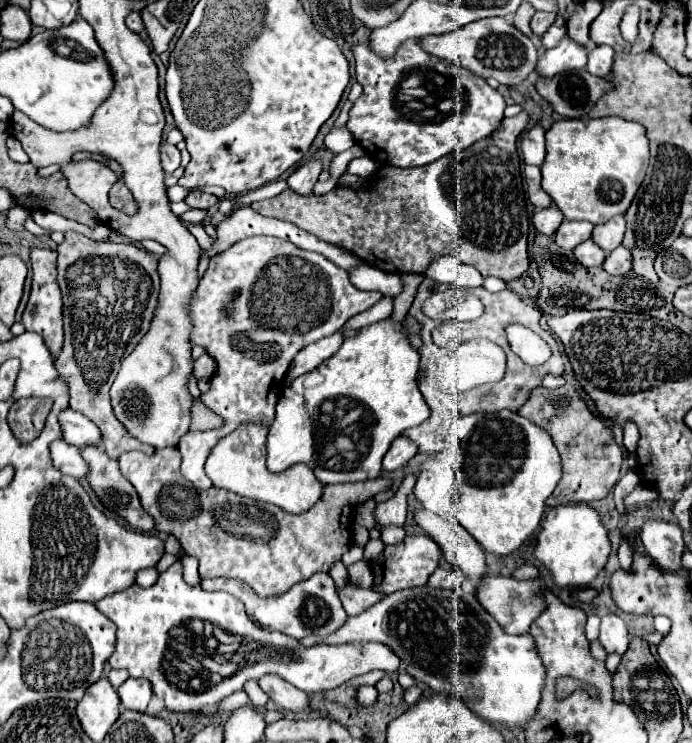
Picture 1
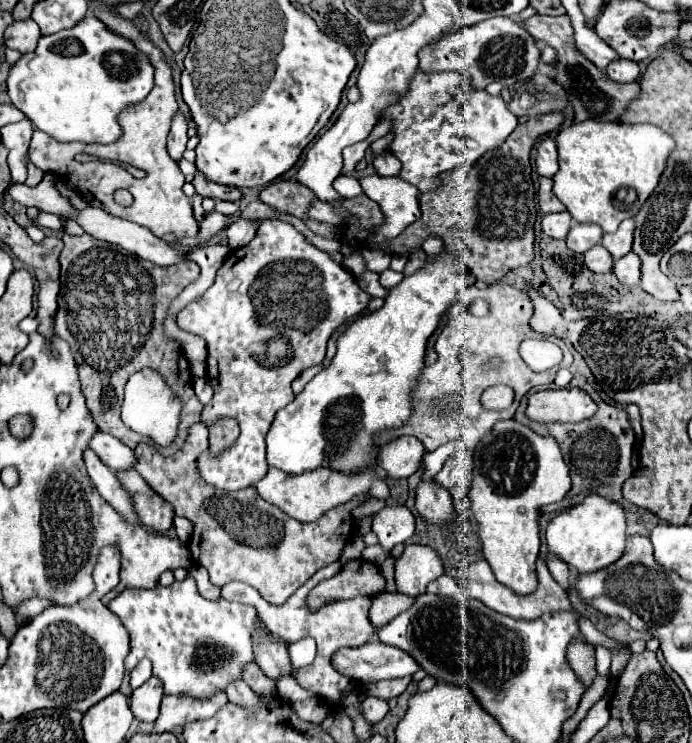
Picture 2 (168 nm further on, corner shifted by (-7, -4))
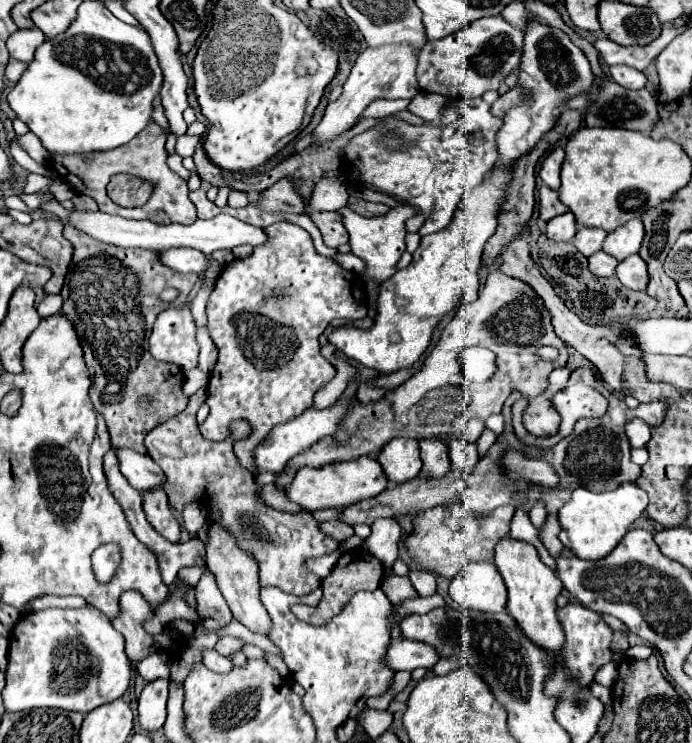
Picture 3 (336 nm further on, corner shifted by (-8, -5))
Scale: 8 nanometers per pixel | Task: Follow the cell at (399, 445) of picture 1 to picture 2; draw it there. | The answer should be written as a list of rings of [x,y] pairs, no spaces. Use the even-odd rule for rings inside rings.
[[[401,436],[381,446],[377,452],[377,466],[381,466],[389,478],[409,478],[421,466],[425,446],[415,436]]]

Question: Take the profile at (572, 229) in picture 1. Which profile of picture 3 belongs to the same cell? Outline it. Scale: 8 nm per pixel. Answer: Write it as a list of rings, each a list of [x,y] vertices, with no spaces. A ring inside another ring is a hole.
[[[580,227],[580,229],[576,231],[576,235],[574,235],[572,243],[576,245],[576,249],[578,249],[582,255],[590,257],[592,253],[596,253],[596,251],[600,251],[600,249],[602,249],[604,237],[606,237],[604,229],[590,229],[590,227]]]

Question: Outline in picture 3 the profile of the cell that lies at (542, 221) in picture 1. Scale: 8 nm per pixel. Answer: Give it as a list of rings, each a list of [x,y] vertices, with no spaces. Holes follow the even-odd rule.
[[[564,213],[560,217],[554,217],[552,221],[546,223],[546,235],[552,241],[572,241],[574,233],[576,233],[576,221],[572,213]]]

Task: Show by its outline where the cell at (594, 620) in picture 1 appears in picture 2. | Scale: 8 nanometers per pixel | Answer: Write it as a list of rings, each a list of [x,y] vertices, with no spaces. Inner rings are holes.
[[[597,646],[595,650],[597,650],[597,676],[607,676],[611,666],[611,654],[603,646]]]

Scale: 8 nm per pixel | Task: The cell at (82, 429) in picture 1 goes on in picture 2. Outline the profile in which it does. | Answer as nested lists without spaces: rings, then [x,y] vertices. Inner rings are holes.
[[[97,432],[91,442],[89,448],[93,452],[97,452],[97,456],[103,460],[103,464],[107,464],[113,472],[121,472],[121,470],[129,470],[137,464],[137,456],[133,448],[127,448],[121,440],[117,440],[111,434],[103,434]]]

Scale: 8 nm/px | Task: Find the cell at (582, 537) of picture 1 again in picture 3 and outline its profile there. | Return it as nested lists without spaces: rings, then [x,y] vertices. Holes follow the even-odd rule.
[[[620,485],[614,491],[606,493],[592,493],[588,489],[576,489],[572,493],[572,499],[558,511],[560,521],[560,535],[558,539],[564,543],[566,549],[570,549],[578,559],[586,561],[598,561],[606,557],[626,535],[634,519],[638,519],[648,505],[646,493],[632,485]]]

